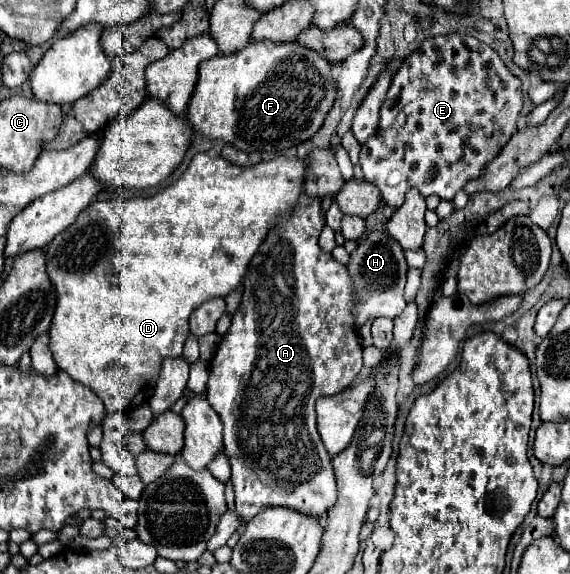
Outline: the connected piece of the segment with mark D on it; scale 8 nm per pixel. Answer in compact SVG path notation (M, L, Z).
M197 153L185 173L167 189L153 197L137 197L137 199L113 199L113 201L95 201L91 203L73 225L69 225L65 231L61 231L47 247L45 247L45 259L47 259L47 275L57 291L57 307L53 313L53 321L49 327L49 339L51 339L51 353L55 357L55 363L59 369L69 373L77 383L89 387L105 405L107 413L123 413L129 411L129 407L139 407L149 401L153 395L155 381L161 371L161 359L165 357L179 357L183 351L183 343L189 335L189 315L193 309L199 307L199 303L219 295L225 297L231 293L243 279L247 265L265 239L269 225L277 223L281 217L289 213L293 203L297 201L303 185L303 173L305 173L305 161L293 161L285 157L277 157L271 161L257 163L253 167L237 167L221 157L211 159L205 153Z

